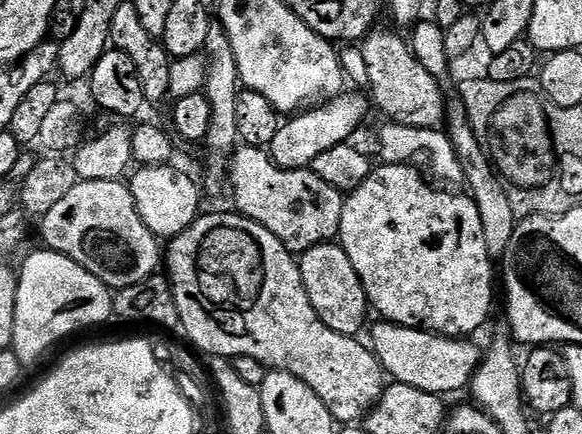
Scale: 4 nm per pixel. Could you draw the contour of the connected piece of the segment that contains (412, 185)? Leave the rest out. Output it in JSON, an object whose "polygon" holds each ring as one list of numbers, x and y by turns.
{"polygon":[[385,164,382,165,382,170,374,169,372,173,370,173,369,179,363,183,359,187,359,189,352,191,345,198,345,207,343,208,343,216,341,217,341,233,339,235,339,244,343,249,347,252,347,256,351,256,351,264,355,264,355,272,359,272,359,276,361,277,361,282,365,286,365,295,368,296,372,309,374,311,378,310,380,317,387,322,393,322,396,326,410,326,411,328,415,328,416,330,432,330,434,334,447,334,450,336,473,336,473,333,476,332,477,329,480,328,481,325,484,324,485,321,489,318,489,309,493,306,493,278,495,282,495,266,493,266,489,261,491,261,491,255,489,253,489,249,487,248,487,240,483,240,483,220,479,216,479,208,477,207,476,202,473,201,472,197,466,196,461,192,450,192,445,188,437,188,441,190,432,190,431,187,428,186,430,183,426,181,424,177,416,169,410,168,405,164]]}

